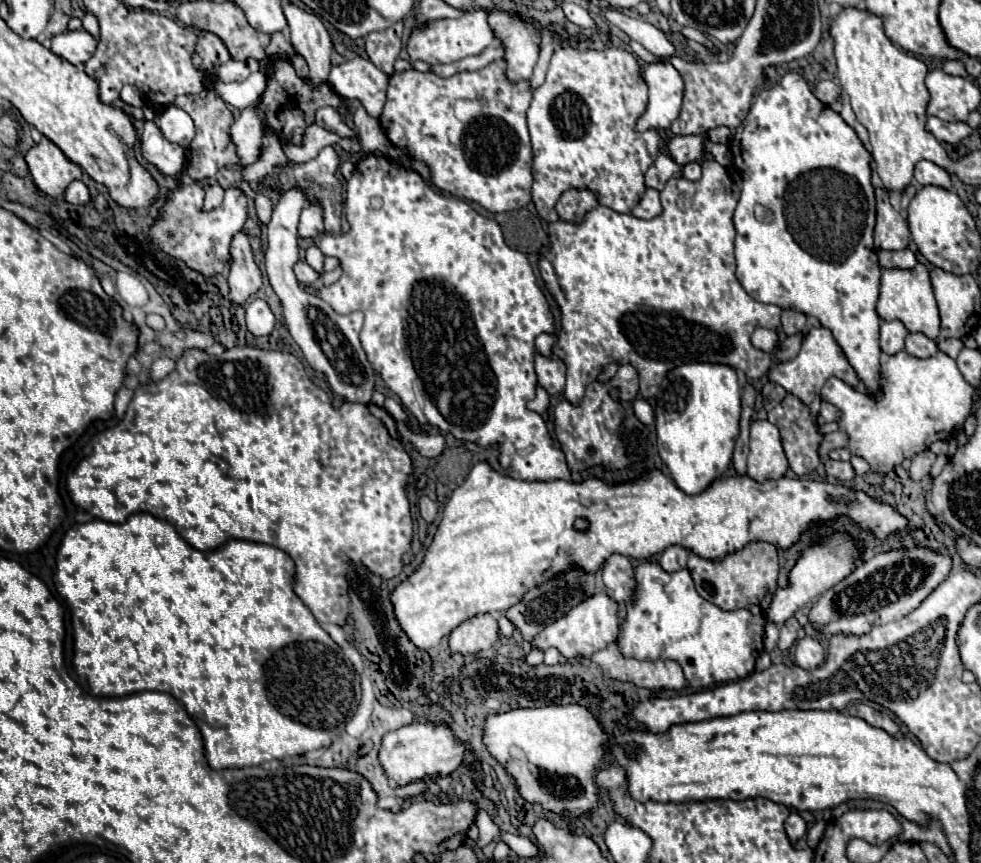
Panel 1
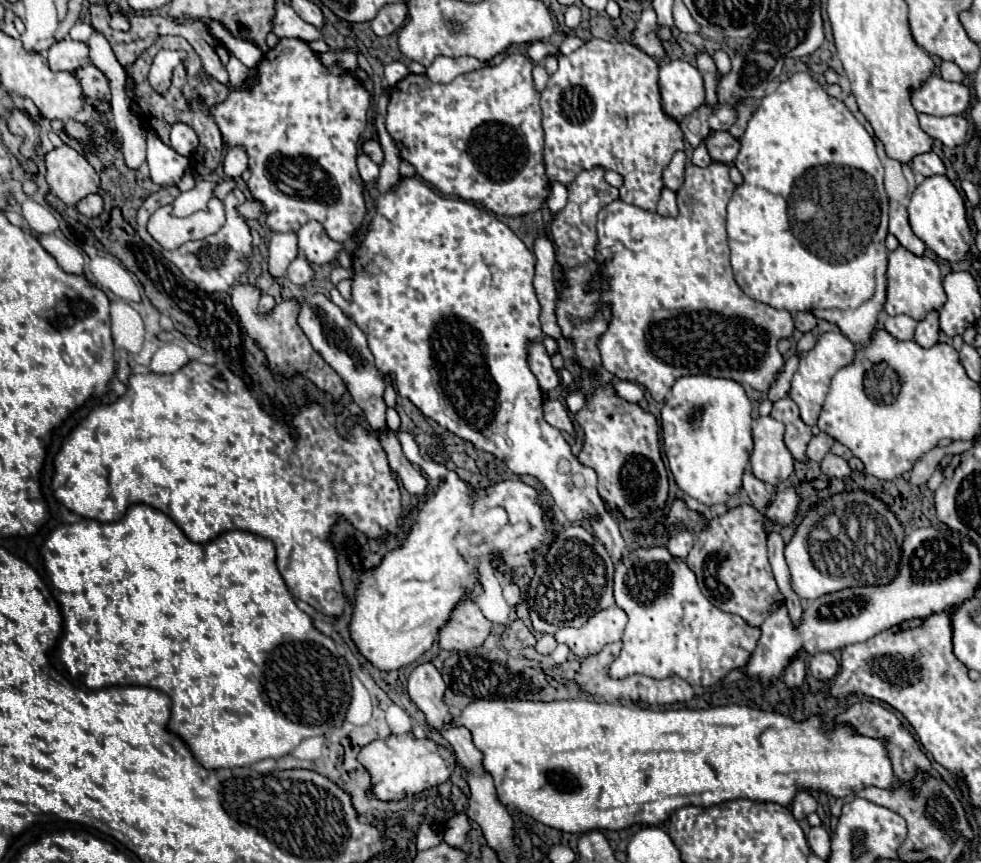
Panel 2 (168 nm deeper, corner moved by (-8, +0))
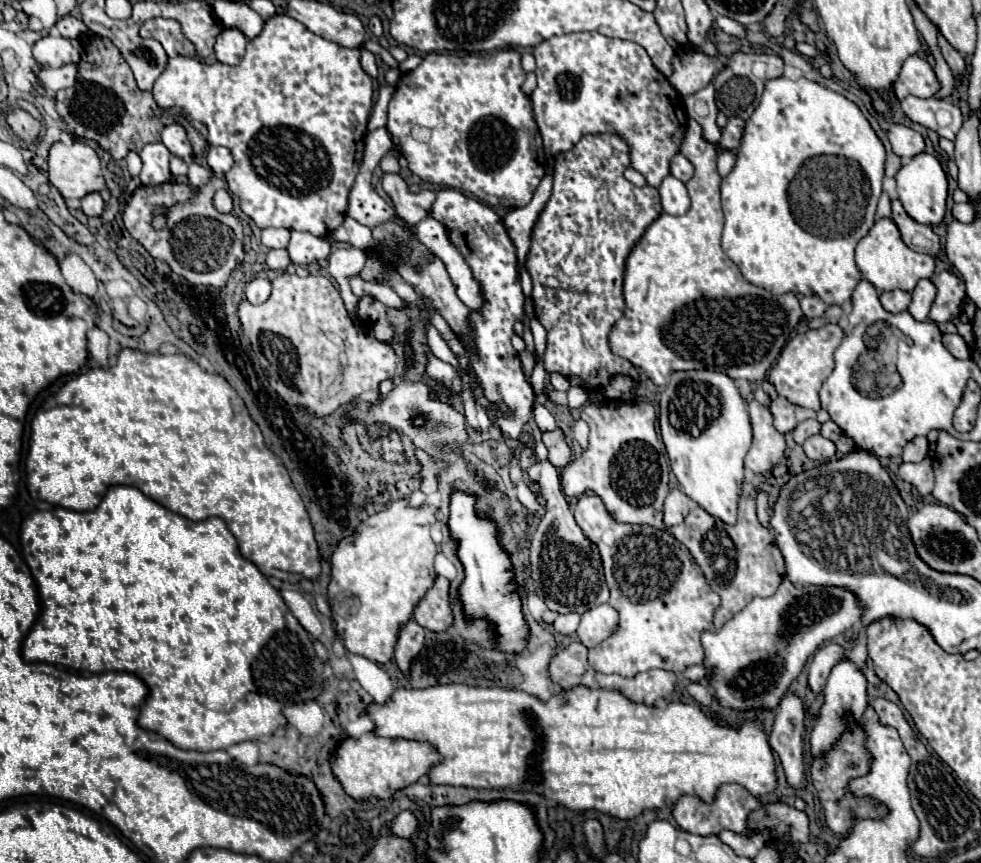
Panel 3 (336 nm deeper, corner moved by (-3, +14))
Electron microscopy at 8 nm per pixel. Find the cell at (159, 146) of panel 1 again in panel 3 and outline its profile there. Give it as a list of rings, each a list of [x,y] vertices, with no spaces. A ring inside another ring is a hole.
[[[162,142],[146,144],[140,152],[140,158],[142,158],[140,182],[144,186],[158,186],[158,184],[164,184],[164,182],[172,180],[172,174],[168,170],[170,152]]]

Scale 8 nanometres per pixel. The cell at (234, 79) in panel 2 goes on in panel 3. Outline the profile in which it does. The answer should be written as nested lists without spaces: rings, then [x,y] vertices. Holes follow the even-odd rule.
[[[224,26],[220,30],[220,34],[216,36],[216,44],[214,44],[214,54],[218,58],[218,62],[224,64],[236,64],[240,62],[240,58],[244,56],[248,38],[238,30],[238,28],[228,28]]]

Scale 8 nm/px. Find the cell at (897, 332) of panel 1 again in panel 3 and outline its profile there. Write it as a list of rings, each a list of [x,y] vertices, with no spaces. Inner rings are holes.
[[[890,290],[880,292],[880,302],[888,312],[902,312],[910,306],[910,294],[904,290]]]

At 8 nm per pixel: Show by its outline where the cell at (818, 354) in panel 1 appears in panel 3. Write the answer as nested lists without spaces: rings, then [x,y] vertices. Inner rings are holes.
[[[826,324],[824,328],[818,330],[808,330],[804,334],[794,336],[784,348],[782,354],[778,356],[776,366],[770,370],[768,380],[776,386],[778,394],[788,398],[792,404],[810,408],[810,410],[820,410],[820,400],[818,400],[818,392],[822,382],[832,374],[834,370],[834,350],[840,346],[844,334],[842,328],[838,324]]]

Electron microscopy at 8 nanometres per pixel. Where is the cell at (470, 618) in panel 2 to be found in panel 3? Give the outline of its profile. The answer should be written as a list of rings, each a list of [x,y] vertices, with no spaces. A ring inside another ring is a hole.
[[[436,576],[432,588],[424,594],[424,598],[414,608],[414,620],[432,632],[442,632],[452,626],[452,610],[448,602],[448,586],[450,582],[444,576]]]

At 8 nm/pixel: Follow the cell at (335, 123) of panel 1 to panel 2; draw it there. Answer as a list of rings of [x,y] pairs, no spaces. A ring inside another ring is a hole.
[[[373,138],[363,140],[363,144],[361,144],[361,152],[363,152],[363,154],[367,154],[375,164],[381,164],[381,160],[383,160],[381,146],[379,146],[379,144],[377,144],[377,140],[373,140]]]

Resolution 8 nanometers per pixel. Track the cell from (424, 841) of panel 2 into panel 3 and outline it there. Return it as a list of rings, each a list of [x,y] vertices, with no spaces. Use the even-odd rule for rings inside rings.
[[[404,810],[404,812],[400,812],[392,822],[388,822],[386,826],[392,830],[392,834],[402,836],[402,838],[408,838],[408,836],[416,830],[418,822],[416,822],[416,818],[414,818],[412,812]]]

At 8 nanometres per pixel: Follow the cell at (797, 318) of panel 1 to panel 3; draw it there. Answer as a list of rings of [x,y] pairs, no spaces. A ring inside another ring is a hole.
[[[802,296],[800,298],[800,306],[802,306],[802,312],[806,318],[818,318],[818,316],[824,316],[828,304],[824,304],[820,298],[816,296]]]

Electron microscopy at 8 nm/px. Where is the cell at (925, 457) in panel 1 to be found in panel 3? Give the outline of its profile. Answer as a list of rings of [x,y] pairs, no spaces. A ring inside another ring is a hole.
[[[918,436],[914,440],[908,442],[908,446],[904,448],[904,462],[922,462],[928,456],[928,440],[926,436]]]

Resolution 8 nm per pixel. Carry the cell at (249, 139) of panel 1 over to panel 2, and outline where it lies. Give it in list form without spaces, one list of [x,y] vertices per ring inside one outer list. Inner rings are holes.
[[[237,146],[237,148],[231,148],[223,160],[223,170],[225,170],[225,176],[229,178],[239,178],[247,172],[249,168],[249,156],[245,152],[245,148]]]

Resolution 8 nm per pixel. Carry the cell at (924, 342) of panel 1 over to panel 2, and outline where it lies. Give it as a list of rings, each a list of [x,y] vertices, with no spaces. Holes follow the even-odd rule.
[[[929,312],[927,318],[917,324],[915,342],[921,344],[923,348],[931,348],[933,344],[939,344],[939,316],[937,316],[937,312]]]

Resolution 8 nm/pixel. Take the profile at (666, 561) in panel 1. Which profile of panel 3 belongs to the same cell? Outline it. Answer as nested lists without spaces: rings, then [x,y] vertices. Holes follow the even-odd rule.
[[[672,488],[664,502],[664,522],[668,526],[682,524],[688,516],[688,496],[680,488]]]

